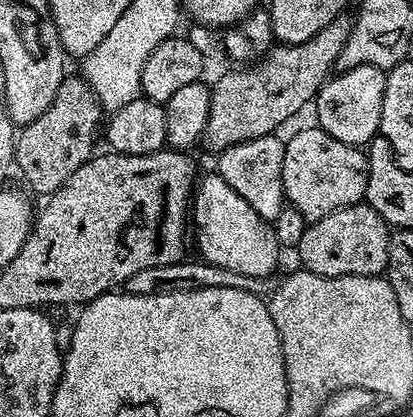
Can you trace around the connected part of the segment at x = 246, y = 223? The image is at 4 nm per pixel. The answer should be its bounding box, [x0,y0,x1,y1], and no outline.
[192,171,280,278]

